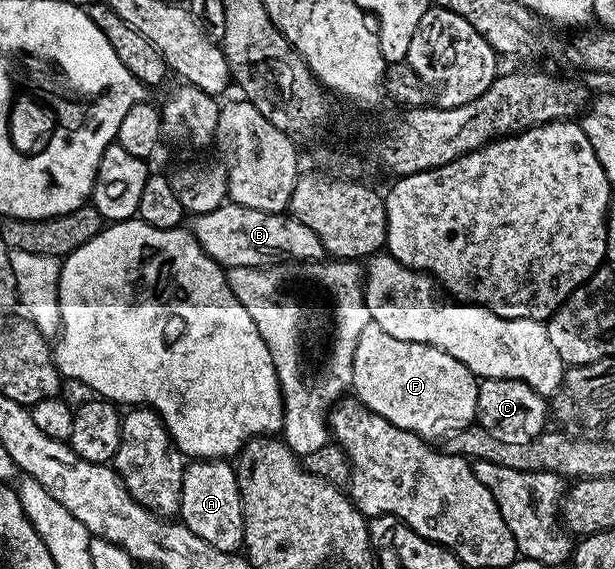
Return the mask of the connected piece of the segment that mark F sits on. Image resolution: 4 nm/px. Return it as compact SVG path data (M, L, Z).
M370 321L358 339L353 367L351 388L355 398L397 428L416 433L427 441L434 441L437 435L445 436L449 427L454 429L469 427L475 422L478 413L476 397L480 380L477 375L470 372L468 365L456 361L452 353L444 353L444 349L436 349L432 345L423 343L400 341L386 333L378 323Z

